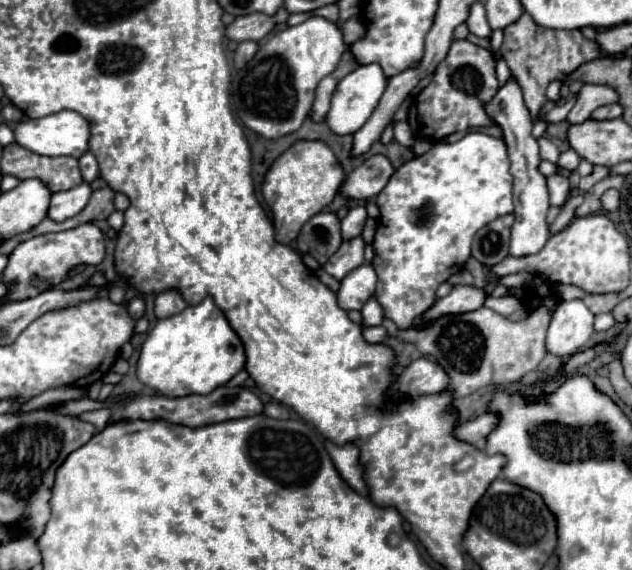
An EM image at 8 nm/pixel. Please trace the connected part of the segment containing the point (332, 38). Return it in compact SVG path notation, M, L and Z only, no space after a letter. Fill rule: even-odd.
M310 16L306 22L274 34L232 80L230 102L242 124L264 138L296 132L312 110L318 82L336 68L346 48L340 26L322 16Z

